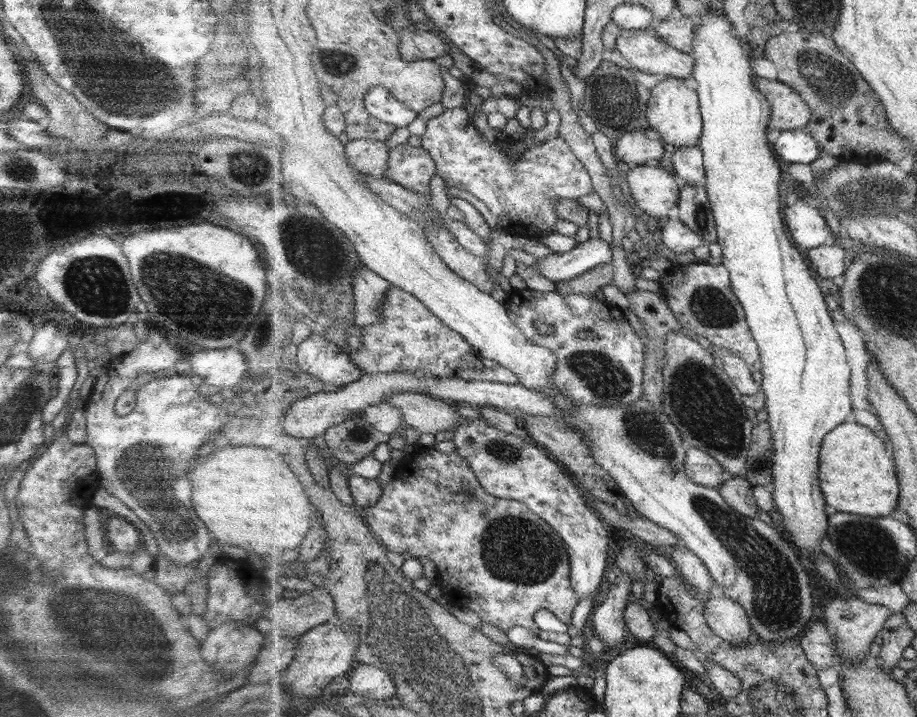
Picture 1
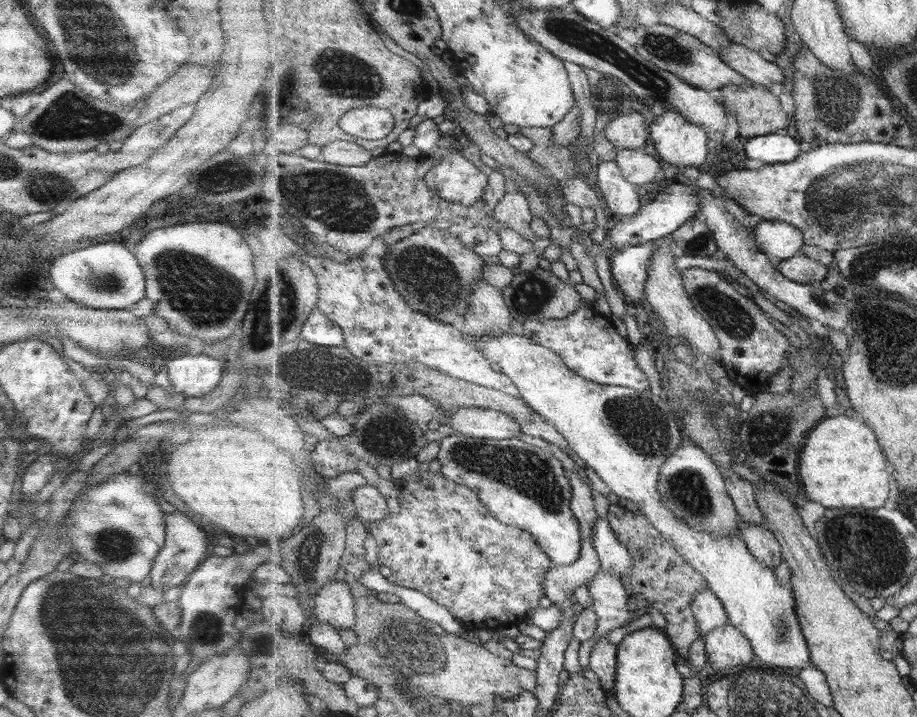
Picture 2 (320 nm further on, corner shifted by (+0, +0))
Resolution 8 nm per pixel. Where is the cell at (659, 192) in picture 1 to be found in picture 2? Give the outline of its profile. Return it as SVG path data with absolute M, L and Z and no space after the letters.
M643 149L617 150L615 163L619 165L624 178L631 184L649 184L659 177L657 172L661 170L661 162L656 156L647 154Z

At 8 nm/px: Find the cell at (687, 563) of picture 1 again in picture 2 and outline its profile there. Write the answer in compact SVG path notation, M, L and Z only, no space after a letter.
M709 588L699 591L692 604L701 636L726 627L730 617L722 600Z

